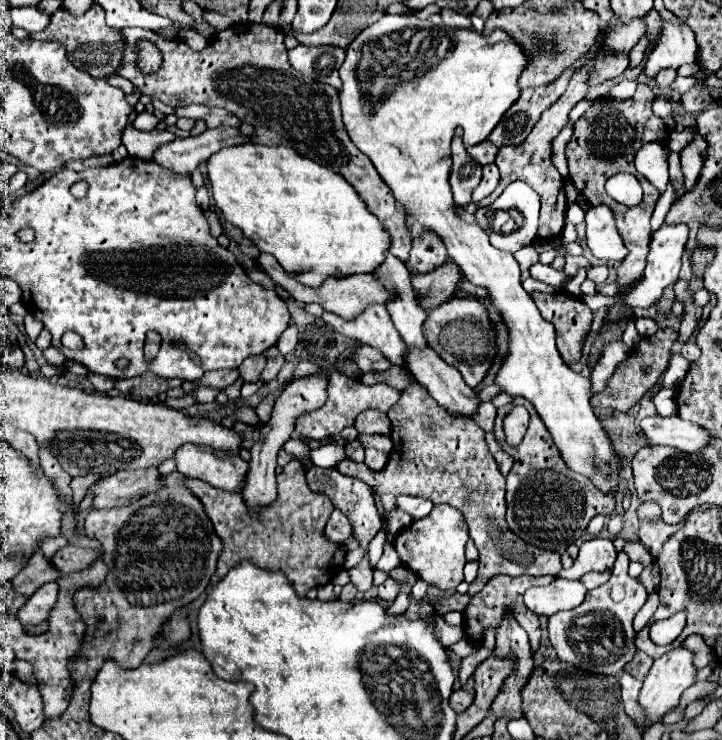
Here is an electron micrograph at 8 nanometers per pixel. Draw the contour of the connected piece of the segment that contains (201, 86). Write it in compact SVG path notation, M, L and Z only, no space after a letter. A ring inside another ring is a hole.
M254 22L232 24L230 28L218 32L214 40L202 50L196 52L178 38L160 38L160 34L128 28L122 30L124 56L116 74L130 80L144 96L156 96L164 104L188 106L188 104L206 104L226 108L236 114L242 122L256 126L252 142L268 146L292 146L300 156L312 158L322 166L336 170L356 192L364 198L368 210L380 218L380 224L392 236L392 246L388 248L396 258L408 260L410 252L410 230L406 228L404 214L396 208L392 190L384 184L380 174L372 170L372 162L356 150L348 132L344 130L340 116L338 90L328 84L316 82L314 78L304 76L294 70L288 62L288 50L284 46L284 32L274 26L258 24L258 34L254 32ZM138 40L152 40L162 56L164 64L156 74L140 74L134 66L134 44Z

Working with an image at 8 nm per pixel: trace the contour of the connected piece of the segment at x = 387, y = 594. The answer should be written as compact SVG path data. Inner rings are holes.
M389 576L387 580L378 587L378 593L378 598L380 598L380 600L392 602L392 600L398 596L399 583Z

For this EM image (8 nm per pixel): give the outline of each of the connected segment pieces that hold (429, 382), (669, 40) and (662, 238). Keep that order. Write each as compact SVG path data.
M408 346L408 358L404 358L404 366L410 370L410 374L422 384L428 388L430 396L440 404L444 406L448 412L454 412L454 414L464 414L464 416L470 416L476 406L478 406L478 394L474 392L474 388L466 386L464 380L462 380L462 374L446 364L430 346L424 346L424 350L412 350L412 346Z
M662 22L662 36L660 42L654 46L654 50L648 56L644 74L646 78L656 78L660 70L674 68L678 70L682 64L696 64L696 38L692 28L686 22L670 24Z
M662 224L654 234L652 234L652 242L650 242L650 254L648 254L648 266L644 272L642 282L636 286L636 290L632 290L628 296L616 296L616 303L622 302L634 306L634 308L648 308L654 306L656 300L662 296L662 290L678 280L678 272L680 272L680 262L682 262L682 254L688 242L688 234L690 228L686 224L676 224L676 226L668 226Z

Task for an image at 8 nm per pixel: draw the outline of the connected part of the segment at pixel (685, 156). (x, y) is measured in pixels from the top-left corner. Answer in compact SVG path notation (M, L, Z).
M694 136L692 142L680 154L680 164L682 164L684 182L686 182L688 190L692 190L698 180L704 156L706 156L706 140L702 136Z

